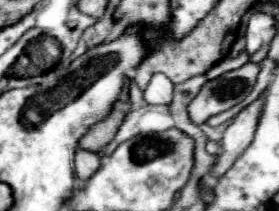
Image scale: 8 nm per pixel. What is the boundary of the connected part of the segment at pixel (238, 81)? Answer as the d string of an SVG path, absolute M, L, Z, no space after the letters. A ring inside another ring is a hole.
M248 62L242 68L226 72L216 80L208 80L198 92L198 96L188 104L190 120L200 126L210 116L216 116L242 102L250 94L256 82L256 74L258 64Z

